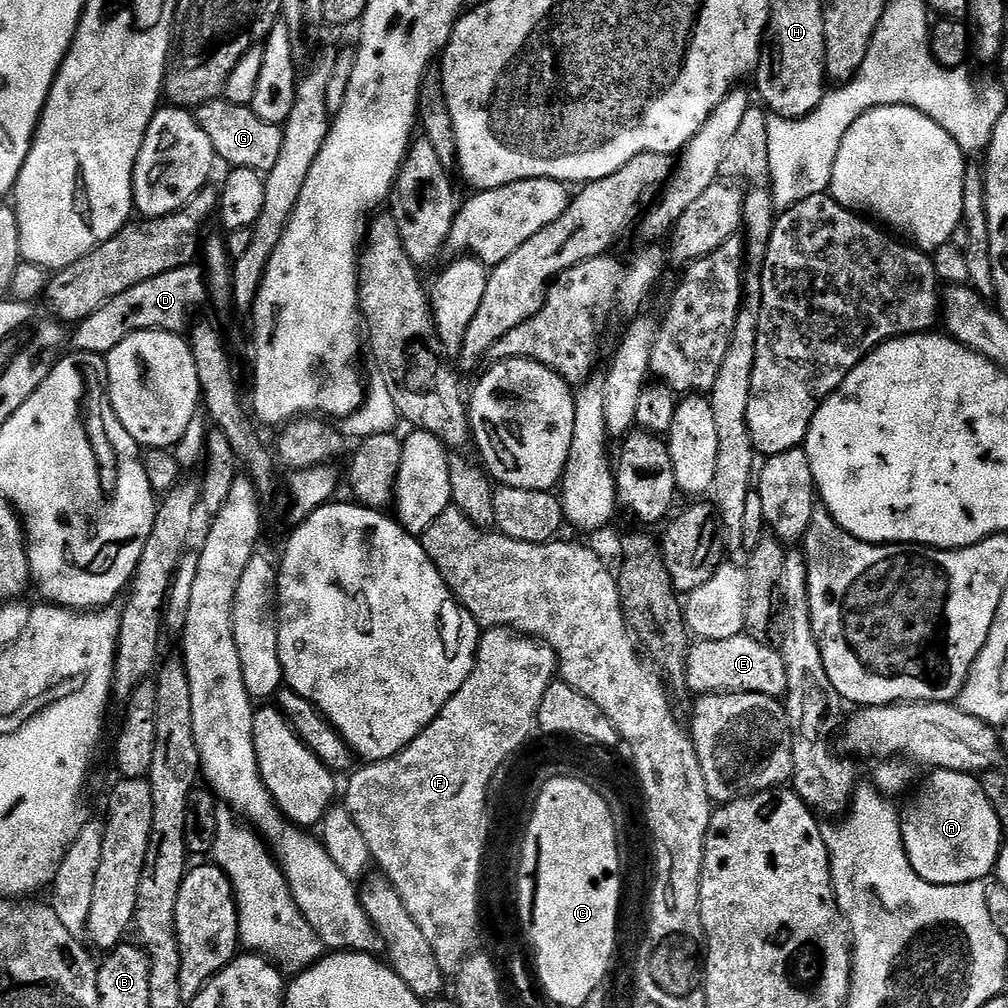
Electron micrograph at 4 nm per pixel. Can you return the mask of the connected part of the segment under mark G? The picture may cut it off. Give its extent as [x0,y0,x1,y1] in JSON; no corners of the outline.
[194,98,284,174]

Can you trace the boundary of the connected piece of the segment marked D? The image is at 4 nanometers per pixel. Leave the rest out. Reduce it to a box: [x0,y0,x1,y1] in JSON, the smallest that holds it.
[70,262,210,356]

